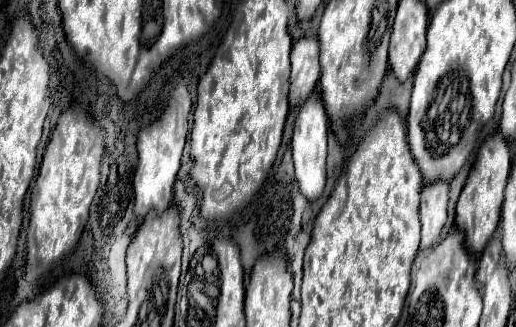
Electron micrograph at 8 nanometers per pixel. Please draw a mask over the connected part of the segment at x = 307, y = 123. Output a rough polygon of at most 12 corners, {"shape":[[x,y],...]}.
{"shape":[[310,94],[296,116],[292,158],[300,192],[326,182],[328,114]]}

